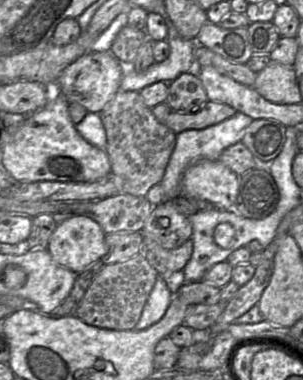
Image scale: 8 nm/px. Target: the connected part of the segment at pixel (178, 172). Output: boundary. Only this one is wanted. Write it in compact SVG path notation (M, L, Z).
M236 112L232 117L204 129L184 130L177 133L175 148L160 182L166 194L166 200L181 195L181 180L185 170L190 165L201 159L219 160L224 149L242 141L247 127L253 120L254 119L244 113Z

